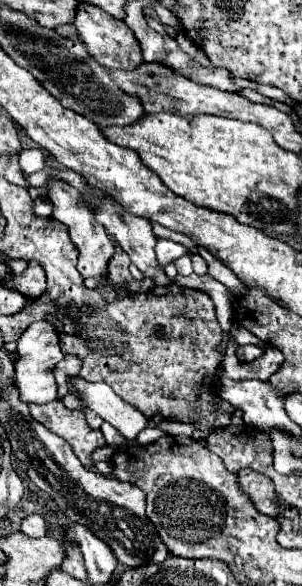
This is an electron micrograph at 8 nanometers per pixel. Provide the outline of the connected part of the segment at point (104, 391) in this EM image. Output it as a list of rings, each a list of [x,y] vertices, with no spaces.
[[[68,378],[78,392],[82,392],[82,400],[90,410],[94,410],[100,418],[110,422],[114,428],[122,432],[128,444],[134,444],[136,436],[146,428],[148,418],[130,404],[120,402],[114,390],[102,382],[86,382],[82,378]]]

